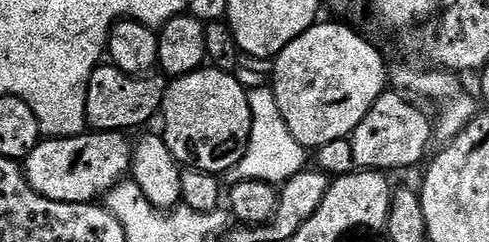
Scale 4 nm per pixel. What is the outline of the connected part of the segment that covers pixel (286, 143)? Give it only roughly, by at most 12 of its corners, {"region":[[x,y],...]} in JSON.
{"region":[[273,86],[246,96],[252,129],[229,182],[287,183],[307,166]]}

